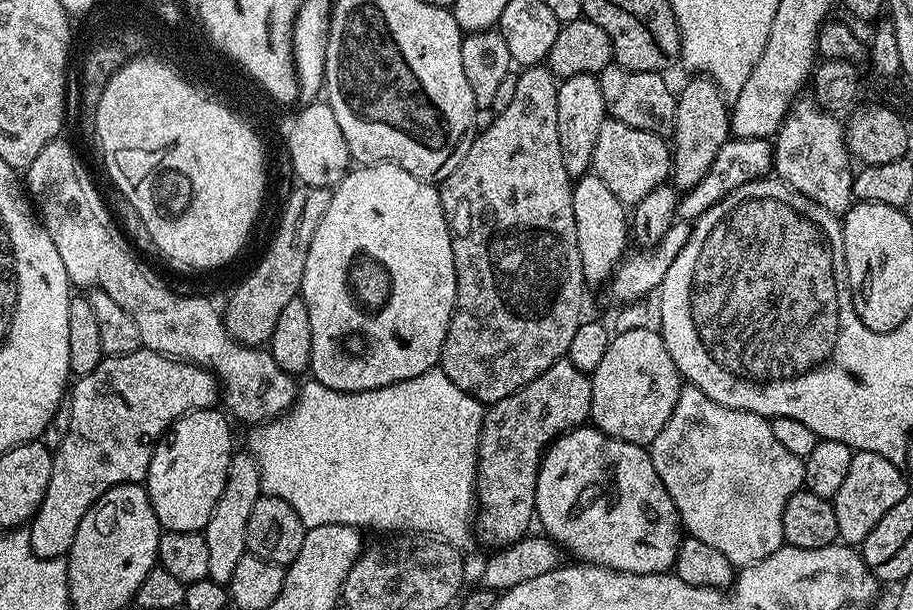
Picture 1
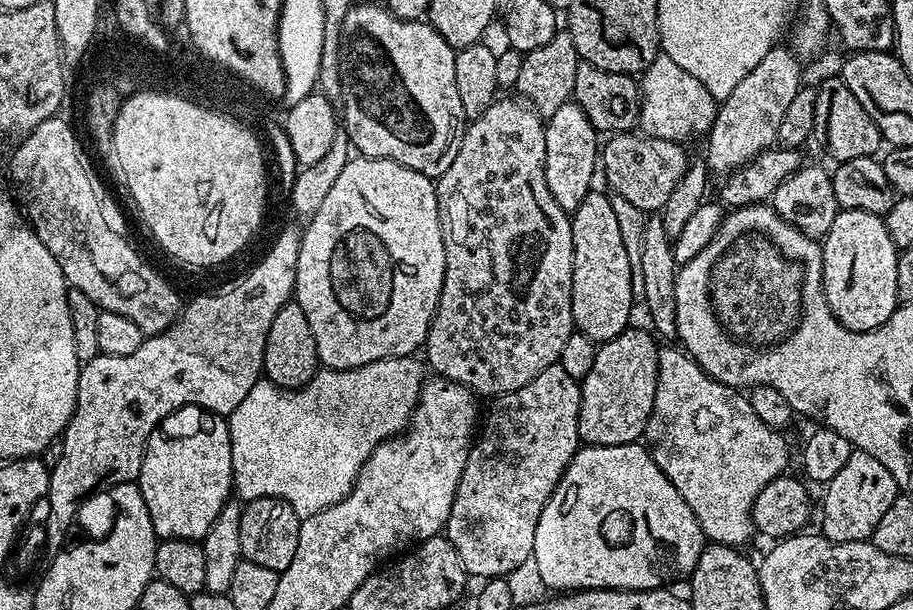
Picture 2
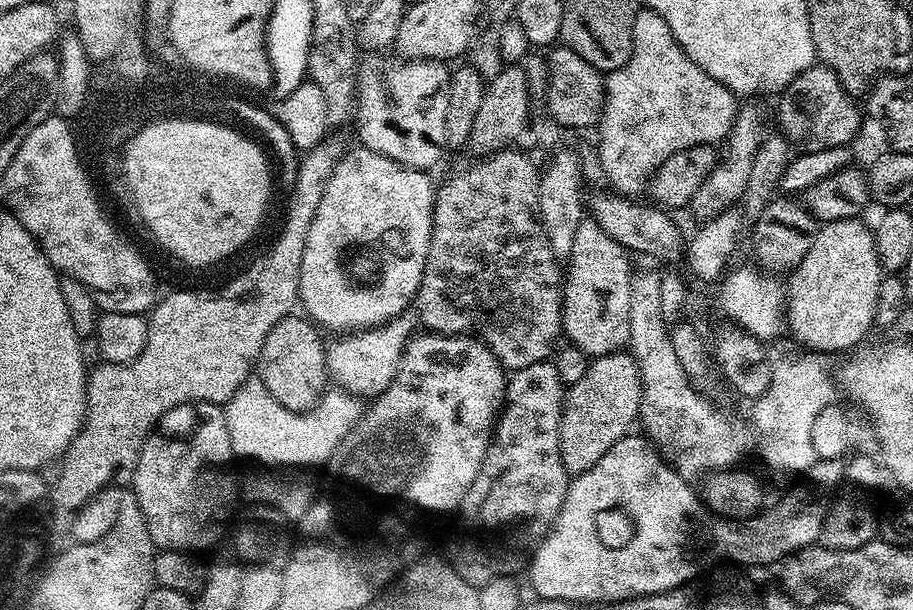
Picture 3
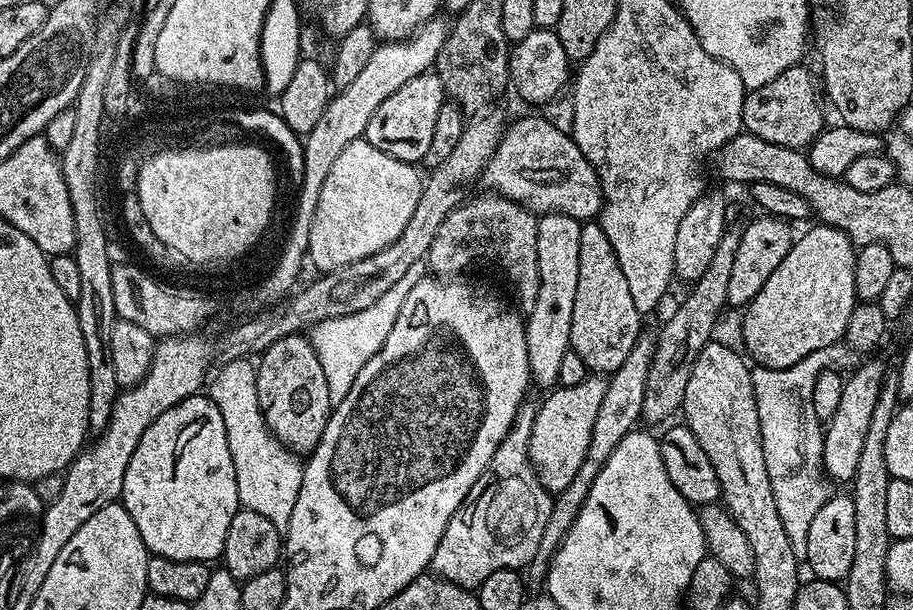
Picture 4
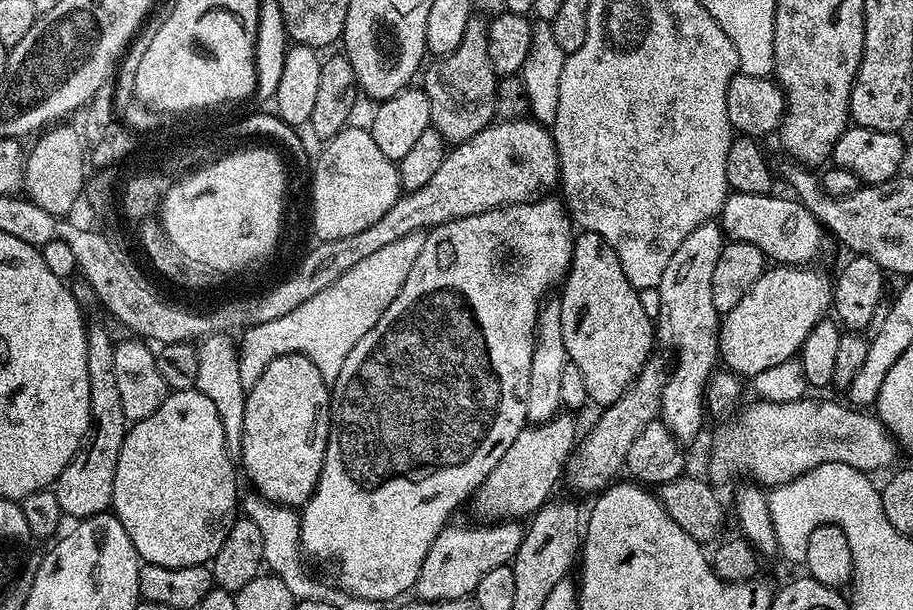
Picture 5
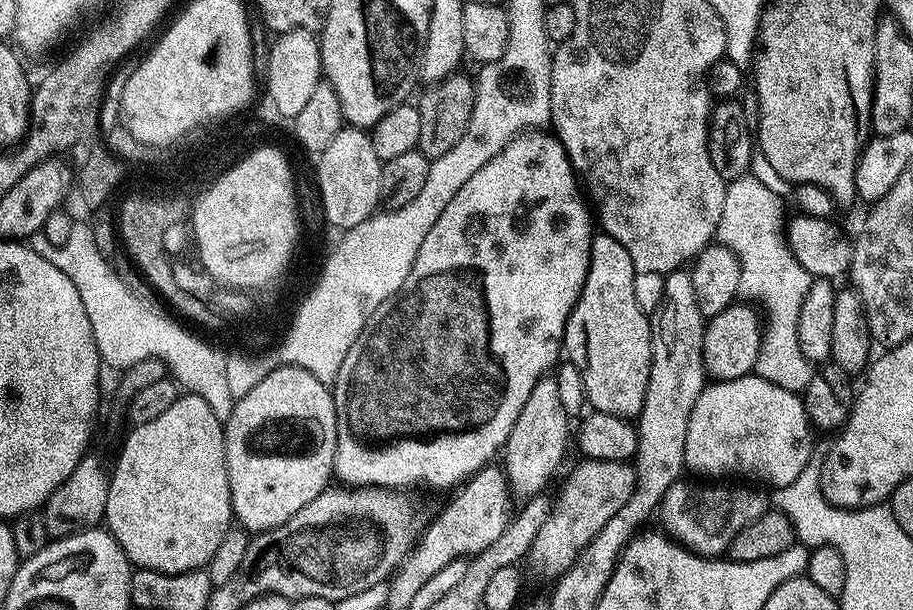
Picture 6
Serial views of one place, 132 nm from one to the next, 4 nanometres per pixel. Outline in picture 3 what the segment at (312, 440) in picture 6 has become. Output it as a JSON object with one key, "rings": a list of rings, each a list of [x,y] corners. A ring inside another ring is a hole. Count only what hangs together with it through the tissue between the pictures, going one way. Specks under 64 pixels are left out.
{"rings":[[[289,314],[280,320],[274,330],[270,330],[266,342],[262,342],[258,375],[266,390],[270,390],[270,394],[274,394],[274,399],[286,406],[286,410],[305,412],[319,404],[320,397],[329,387],[330,377],[326,344],[320,341],[317,325],[303,315],[296,315]]]}

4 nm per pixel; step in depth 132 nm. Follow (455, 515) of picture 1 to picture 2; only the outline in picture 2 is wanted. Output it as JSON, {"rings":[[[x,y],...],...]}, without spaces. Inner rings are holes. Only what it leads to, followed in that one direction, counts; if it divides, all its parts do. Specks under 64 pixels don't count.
{"rings":[[[415,355],[411,356],[391,356],[378,362],[370,362],[366,366],[358,366],[350,370],[334,370],[333,368],[321,367],[306,386],[297,388],[280,388],[267,378],[261,378],[254,386],[250,386],[250,394],[238,402],[238,406],[230,415],[226,417],[228,422],[228,433],[230,434],[230,446],[232,447],[232,487],[235,495],[240,495],[241,501],[247,502],[258,498],[274,498],[284,500],[302,518],[313,516],[338,502],[342,502],[352,493],[352,484],[356,476],[360,473],[360,467],[370,458],[372,451],[384,440],[390,440],[394,436],[399,436],[408,427],[409,420],[412,419],[412,411],[416,408],[420,400],[420,389],[424,387],[426,379],[426,368],[423,363],[416,361]]]}

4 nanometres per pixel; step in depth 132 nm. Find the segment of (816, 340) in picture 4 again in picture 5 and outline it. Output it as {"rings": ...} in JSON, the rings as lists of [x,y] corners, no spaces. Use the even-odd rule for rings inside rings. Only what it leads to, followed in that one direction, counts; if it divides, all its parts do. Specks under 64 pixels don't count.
{"rings":[[[816,266],[765,267],[758,282],[754,282],[754,286],[746,290],[742,302],[738,302],[734,310],[723,313],[720,321],[719,354],[723,367],[741,378],[751,378],[762,374],[762,370],[770,370],[770,366],[778,366],[793,359],[799,353],[802,342],[806,342],[806,334],[810,334],[816,323],[829,315],[833,283],[833,277],[819,272]]]}

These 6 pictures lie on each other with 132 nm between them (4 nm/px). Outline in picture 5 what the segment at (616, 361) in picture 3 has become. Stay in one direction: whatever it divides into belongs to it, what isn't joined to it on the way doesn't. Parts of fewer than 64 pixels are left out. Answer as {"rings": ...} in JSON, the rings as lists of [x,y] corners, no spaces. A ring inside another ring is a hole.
{"rings":[[[568,414],[551,416],[548,420],[543,420],[541,424],[529,423],[520,431],[518,438],[514,438],[514,442],[510,442],[510,450],[506,450],[506,454],[502,454],[502,458],[498,458],[498,466],[494,466],[494,470],[490,470],[490,474],[480,483],[479,488],[474,493],[476,508],[484,515],[481,517],[485,521],[519,521],[521,518],[531,517],[533,513],[539,511],[549,501],[553,495],[552,490],[559,478],[561,480],[562,473],[568,465],[568,458],[572,455],[578,443],[576,424],[570,417],[564,415]]]}

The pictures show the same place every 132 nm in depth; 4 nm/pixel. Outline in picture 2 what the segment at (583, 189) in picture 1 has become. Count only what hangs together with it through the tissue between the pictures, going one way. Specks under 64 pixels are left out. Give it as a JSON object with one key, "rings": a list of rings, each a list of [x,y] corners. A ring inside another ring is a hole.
{"rings":[[[588,192],[586,198],[582,198],[582,206],[570,216],[574,242],[572,323],[575,331],[597,342],[613,340],[625,332],[630,327],[628,319],[634,305],[630,260],[622,246],[621,228],[611,206],[611,195],[604,192]]]}

